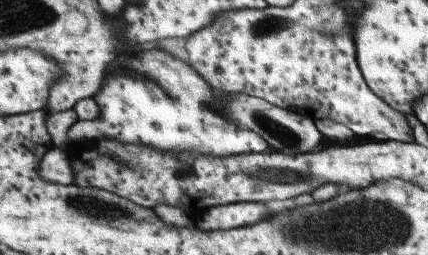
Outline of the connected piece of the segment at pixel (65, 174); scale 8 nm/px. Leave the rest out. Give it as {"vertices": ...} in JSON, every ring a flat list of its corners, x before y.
{"vertices":[[52,147,39,163,39,174,46,181,65,186,74,184,74,170,66,150]]}

